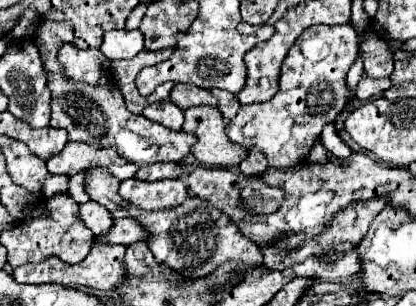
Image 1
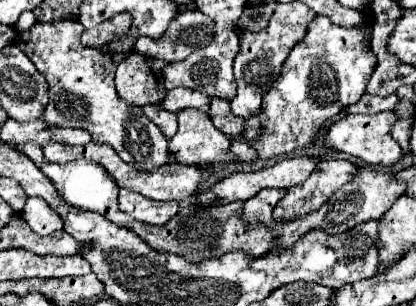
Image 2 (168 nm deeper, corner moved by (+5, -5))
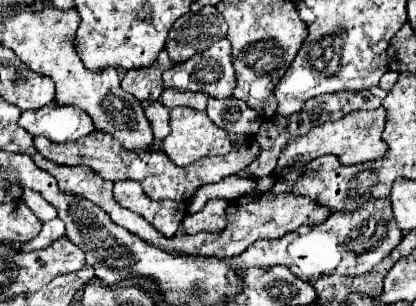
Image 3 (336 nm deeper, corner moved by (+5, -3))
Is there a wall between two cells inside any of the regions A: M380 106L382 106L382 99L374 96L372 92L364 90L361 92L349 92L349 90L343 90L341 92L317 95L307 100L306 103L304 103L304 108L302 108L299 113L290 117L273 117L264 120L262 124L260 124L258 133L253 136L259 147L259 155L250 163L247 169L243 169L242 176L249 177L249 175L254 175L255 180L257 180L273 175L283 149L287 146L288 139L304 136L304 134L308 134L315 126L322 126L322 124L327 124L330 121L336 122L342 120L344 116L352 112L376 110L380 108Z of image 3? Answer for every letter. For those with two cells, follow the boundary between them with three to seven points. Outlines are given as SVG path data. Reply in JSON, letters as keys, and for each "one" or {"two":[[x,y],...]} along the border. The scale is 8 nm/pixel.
{"A":"one"}

